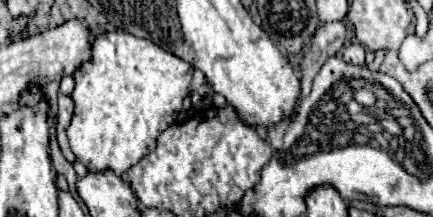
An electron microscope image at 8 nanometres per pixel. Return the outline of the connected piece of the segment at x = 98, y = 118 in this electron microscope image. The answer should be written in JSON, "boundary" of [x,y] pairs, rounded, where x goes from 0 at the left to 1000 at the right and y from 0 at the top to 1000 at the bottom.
{"boundary":[[[238,147],[229,157],[215,203],[210,203],[210,276],[187,295],[173,332],[169,332],[169,359],[173,359],[173,415],[164,433],[169,452],[169,479],[173,479],[173,525],[169,525],[169,553],[164,553],[164,581],[155,590],[155,636],[159,636],[159,664],[164,664],[164,691],[173,710],[173,728],[201,765],[201,783],[210,793],[238,793],[242,774],[261,774],[261,793],[270,793],[270,811],[284,811],[307,756],[316,756],[316,737],[326,737],[326,719],[335,719],[339,700],[349,700],[358,682],[358,654],[363,654],[363,627],[390,590],[409,525],[418,516],[423,498],[423,461],[427,442],[436,433],[436,396],[441,396],[441,359],[446,359],[446,304],[432,295],[427,276],[400,258],[395,240],[381,240],[376,221],[367,221],[363,203],[353,203],[349,184],[335,184],[335,175],[316,175],[307,157],[293,157],[293,147]]]}

